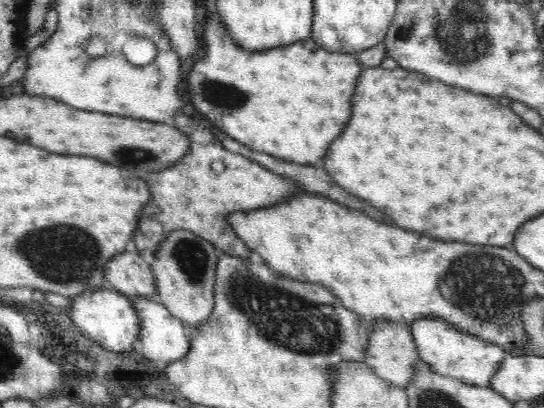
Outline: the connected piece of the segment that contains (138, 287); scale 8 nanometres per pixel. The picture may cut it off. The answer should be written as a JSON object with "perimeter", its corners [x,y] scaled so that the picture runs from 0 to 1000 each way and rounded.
{"perimeter":[[[230,615],[211,625],[197,640],[189,676],[204,694],[202,708],[239,733],[289,723],[281,657],[254,620]]]}

